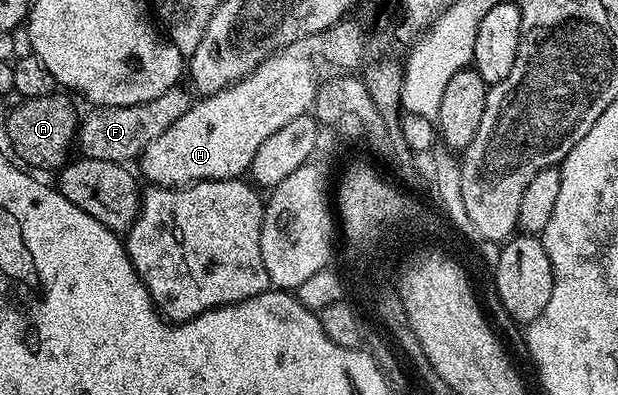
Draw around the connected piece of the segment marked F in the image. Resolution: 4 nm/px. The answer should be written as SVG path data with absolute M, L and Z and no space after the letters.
M177 87L170 91L162 91L158 99L150 99L146 103L138 103L130 107L101 105L89 108L89 113L85 112L80 118L78 149L81 150L79 152L83 156L103 161L135 162L140 154L146 151L146 147L150 147L150 143L158 139L158 135L174 127L174 123L178 123L178 119L182 119L182 115L186 115L188 108L194 104L193 98L188 98L189 90L185 89Z

